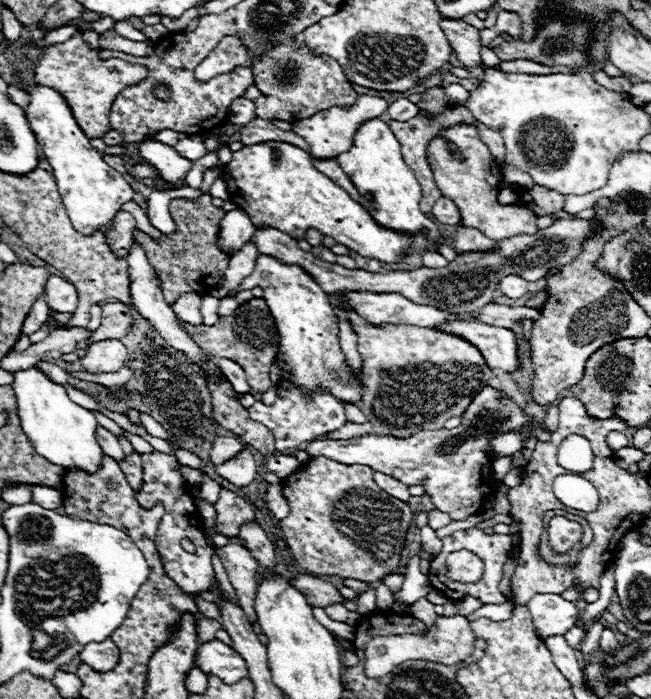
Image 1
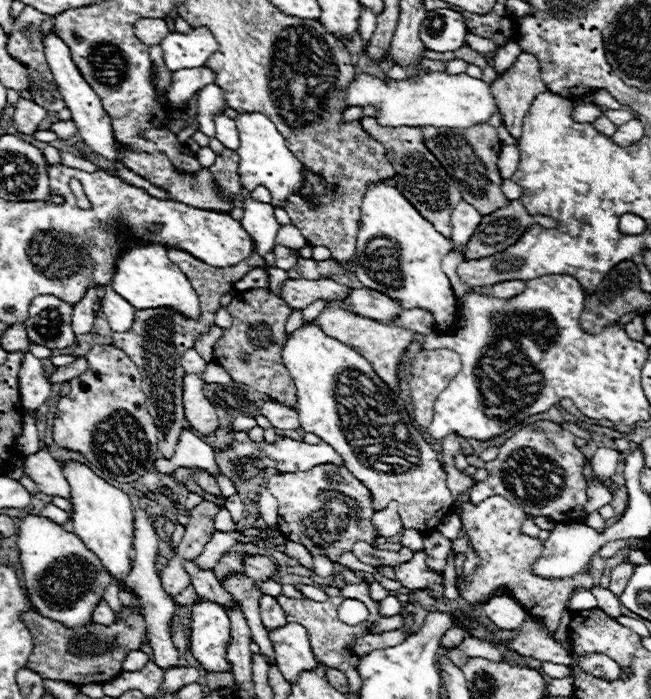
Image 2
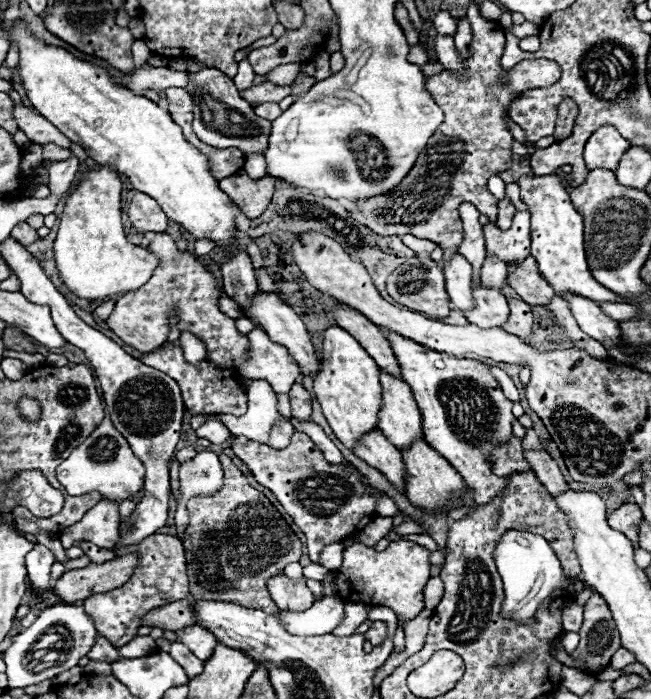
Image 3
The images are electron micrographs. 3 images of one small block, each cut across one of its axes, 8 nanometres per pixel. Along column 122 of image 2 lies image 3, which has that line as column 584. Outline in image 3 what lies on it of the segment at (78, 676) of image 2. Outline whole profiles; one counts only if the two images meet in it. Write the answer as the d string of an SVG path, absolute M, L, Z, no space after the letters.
M592 592L590 600L584 606L584 624L578 634L580 644L574 650L572 658L584 660L588 664L588 670L594 674L602 672L610 664L614 652L622 646L608 604L596 592Z

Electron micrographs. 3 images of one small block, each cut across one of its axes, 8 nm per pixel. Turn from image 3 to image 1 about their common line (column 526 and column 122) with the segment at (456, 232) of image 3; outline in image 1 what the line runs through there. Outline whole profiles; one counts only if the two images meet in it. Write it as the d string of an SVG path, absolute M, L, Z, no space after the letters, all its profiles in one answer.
M80 32L62 44L46 48L44 54L32 64L32 70L38 86L58 90L68 106L72 106L72 114L76 114L76 122L80 122L80 128L88 134L88 138L102 138L102 134L110 130L110 106L118 92L148 76L148 70L140 64L128 64L120 58L100 60L98 50L90 50Z

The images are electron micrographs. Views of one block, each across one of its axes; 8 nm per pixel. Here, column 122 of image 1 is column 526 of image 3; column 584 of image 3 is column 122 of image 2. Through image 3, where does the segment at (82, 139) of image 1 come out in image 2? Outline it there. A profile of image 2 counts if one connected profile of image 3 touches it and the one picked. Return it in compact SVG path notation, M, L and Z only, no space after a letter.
M130 244L118 260L118 270L112 280L112 290L128 300L136 310L172 308L190 320L200 318L200 302L184 272L168 260L166 248L154 244Z

